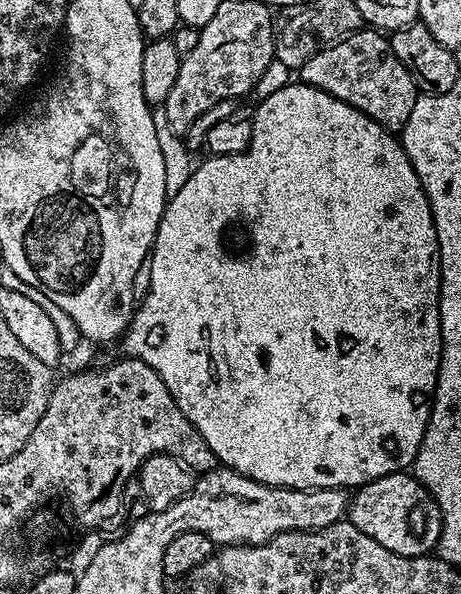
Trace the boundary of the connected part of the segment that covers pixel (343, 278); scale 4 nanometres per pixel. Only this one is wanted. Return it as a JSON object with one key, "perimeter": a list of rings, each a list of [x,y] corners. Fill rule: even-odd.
{"perimeter":[[[291,81],[286,87],[278,89],[272,96],[264,98],[255,107],[254,115],[252,114],[250,119],[251,141],[246,150],[238,154],[218,153],[215,154],[218,155],[215,159],[206,159],[202,164],[199,162],[193,168],[191,177],[181,186],[180,193],[168,199],[164,213],[160,217],[154,245],[148,256],[152,267],[151,284],[147,296],[137,304],[134,318],[130,320],[130,326],[122,336],[120,346],[126,350],[123,352],[129,358],[144,361],[149,367],[156,369],[156,373],[164,381],[164,385],[168,385],[168,393],[172,393],[180,413],[184,413],[184,417],[188,417],[188,421],[192,421],[192,425],[196,425],[200,437],[204,437],[204,441],[208,441],[208,449],[212,449],[212,453],[221,466],[230,467],[244,477],[252,477],[252,481],[260,481],[264,485],[272,485],[273,487],[291,487],[305,491],[311,491],[317,487],[357,489],[385,475],[406,471],[413,464],[416,453],[420,449],[420,441],[424,441],[424,433],[430,420],[430,410],[434,404],[434,390],[438,384],[438,370],[442,360],[442,322],[438,312],[442,266],[440,265],[438,238],[436,237],[432,209],[428,197],[420,185],[420,177],[416,177],[416,169],[412,169],[412,161],[408,161],[408,153],[404,153],[401,142],[360,109],[301,81]],[[234,219],[242,219],[242,223],[246,223],[246,227],[250,227],[250,235],[254,235],[254,251],[250,251],[250,259],[246,259],[246,263],[234,263],[234,259],[230,259],[230,255],[226,255],[226,251],[222,251],[222,231],[226,231],[226,223],[234,223]]]}

